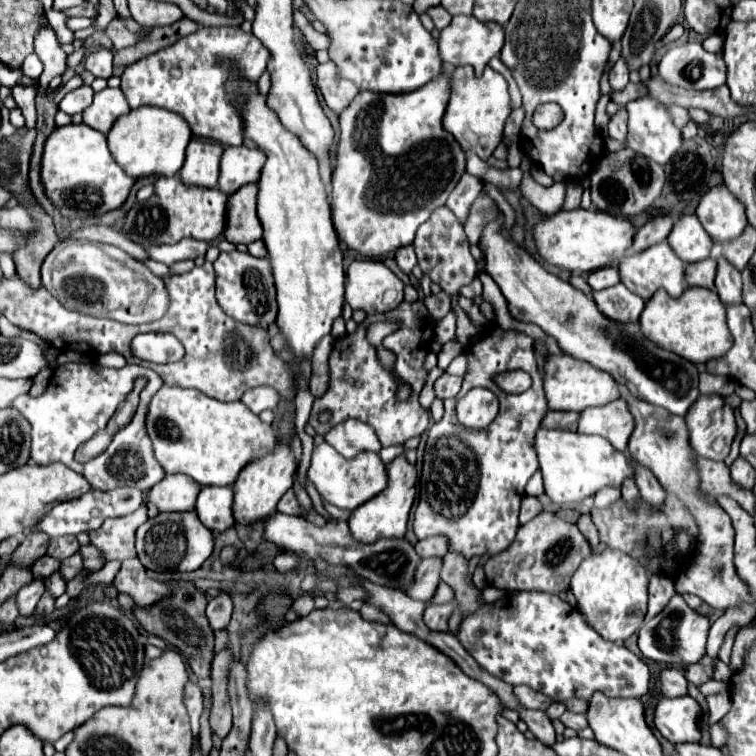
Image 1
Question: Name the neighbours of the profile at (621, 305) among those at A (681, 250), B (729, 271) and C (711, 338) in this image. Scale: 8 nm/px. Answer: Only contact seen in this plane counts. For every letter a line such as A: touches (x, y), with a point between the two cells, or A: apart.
A: apart
B: apart
C: touches (641, 312)

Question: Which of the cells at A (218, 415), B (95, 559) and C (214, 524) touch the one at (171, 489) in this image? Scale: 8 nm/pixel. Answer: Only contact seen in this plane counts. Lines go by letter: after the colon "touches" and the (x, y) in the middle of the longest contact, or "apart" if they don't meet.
A: touches (186, 475)
B: apart
C: touches (196, 497)

